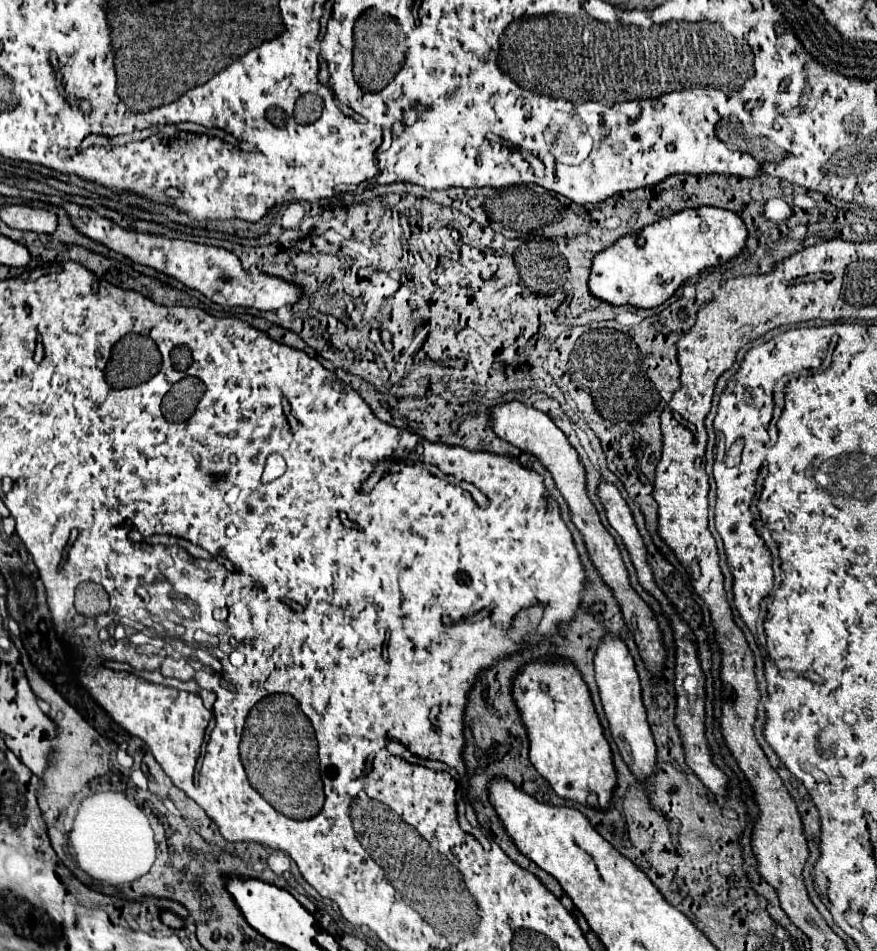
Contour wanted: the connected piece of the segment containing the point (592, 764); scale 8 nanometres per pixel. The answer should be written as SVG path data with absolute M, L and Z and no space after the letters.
M570 662L528 664L514 678L512 694L530 736L530 762L542 778L560 798L588 804L588 796L594 794L600 810L606 810L610 806L618 774L610 744L580 672Z

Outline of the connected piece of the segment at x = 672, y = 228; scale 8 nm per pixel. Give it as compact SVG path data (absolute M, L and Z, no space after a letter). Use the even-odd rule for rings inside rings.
M692 208L662 218L632 236L620 238L610 248L594 256L590 272L590 292L610 304L630 304L636 308L656 308L664 304L686 280L706 268L714 268L736 258L746 246L748 230L744 220L724 208Z

